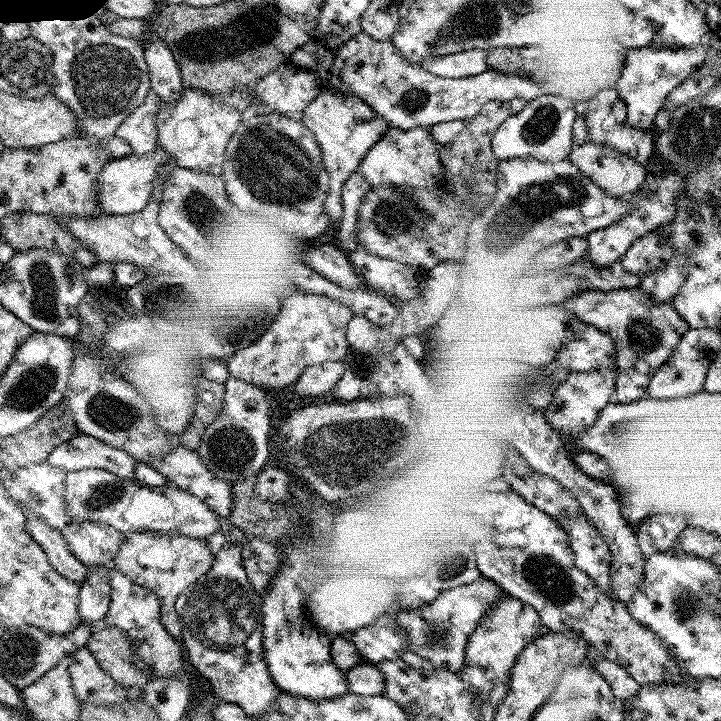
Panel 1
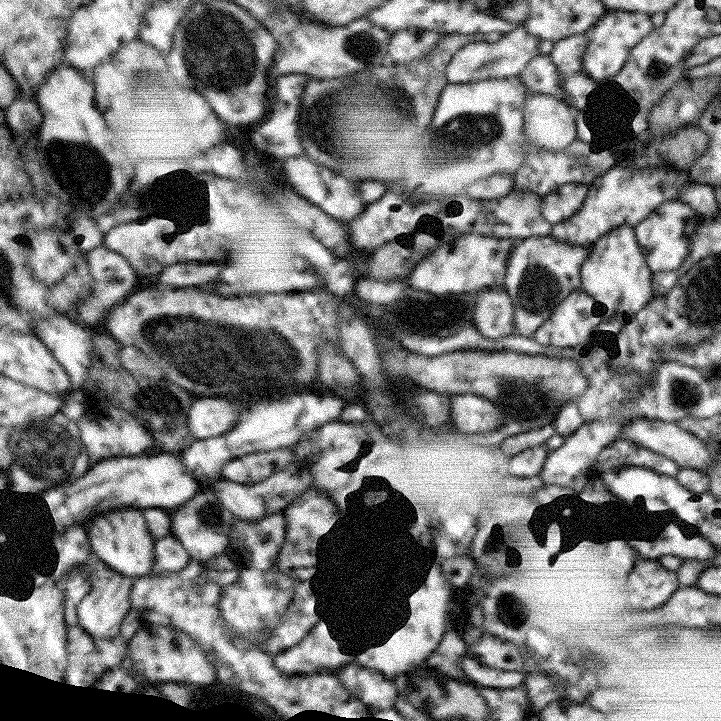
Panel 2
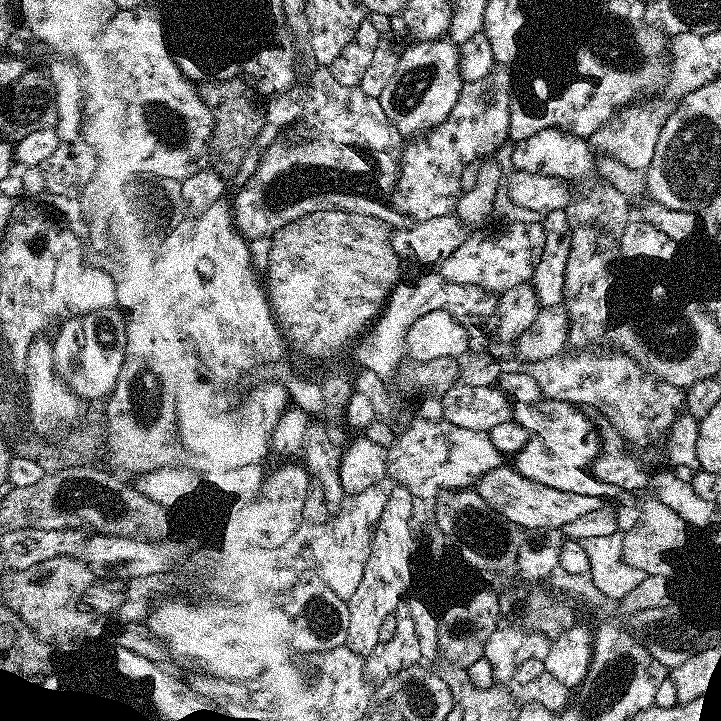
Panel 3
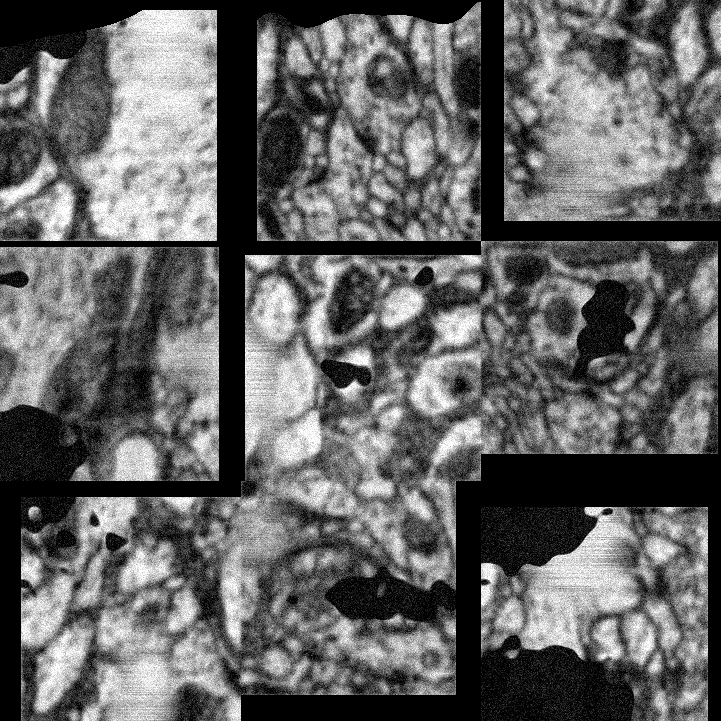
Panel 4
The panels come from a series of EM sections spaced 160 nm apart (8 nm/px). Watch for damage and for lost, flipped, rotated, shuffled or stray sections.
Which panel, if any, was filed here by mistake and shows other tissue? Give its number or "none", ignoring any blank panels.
4

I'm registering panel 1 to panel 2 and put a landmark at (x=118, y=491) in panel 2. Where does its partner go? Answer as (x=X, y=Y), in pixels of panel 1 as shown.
(x=295, y=634)

